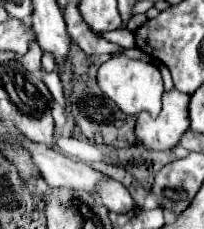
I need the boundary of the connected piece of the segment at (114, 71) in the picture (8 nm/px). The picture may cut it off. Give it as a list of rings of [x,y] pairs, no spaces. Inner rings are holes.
[[[110,57],[104,65],[100,65],[96,79],[102,93],[110,97],[124,115],[136,115],[140,111],[148,111],[150,115],[160,113],[160,105],[162,105],[160,99],[164,87],[162,87],[162,75],[156,65],[146,61],[134,61],[128,57]]]

